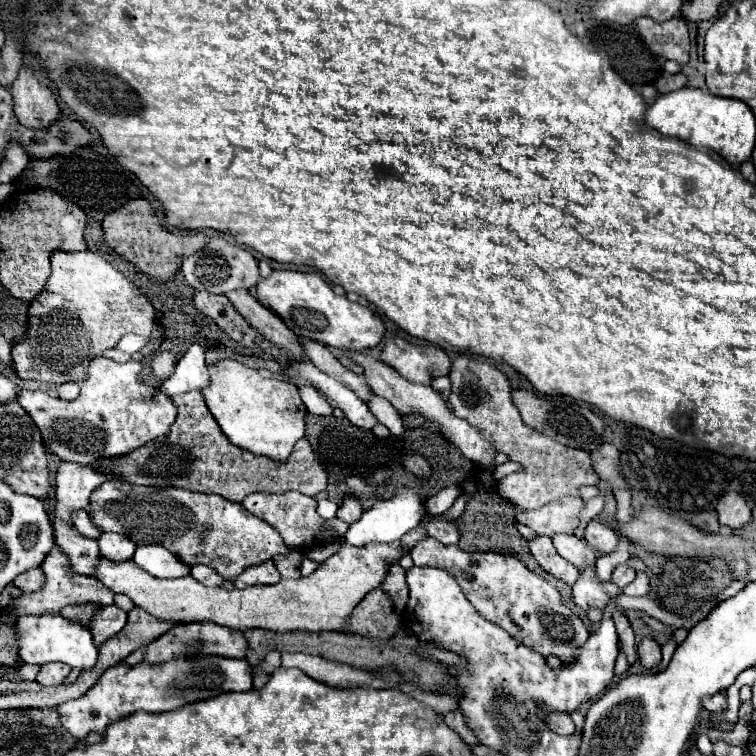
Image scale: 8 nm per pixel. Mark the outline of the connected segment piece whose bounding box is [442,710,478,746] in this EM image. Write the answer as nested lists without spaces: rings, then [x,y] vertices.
[[[456,710],[456,712],[444,714],[444,716],[442,716],[442,722],[444,722],[448,728],[452,728],[454,732],[458,732],[458,736],[460,736],[466,744],[470,744],[470,746],[476,746],[476,744],[478,744],[478,740],[476,740],[476,736],[472,734],[472,730],[468,730],[462,712]]]

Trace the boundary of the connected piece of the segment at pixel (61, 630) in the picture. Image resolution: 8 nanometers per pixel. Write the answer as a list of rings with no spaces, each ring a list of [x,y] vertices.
[[[18,616],[14,620],[14,628],[18,634],[18,648],[20,648],[20,656],[24,662],[28,664],[48,664],[48,662],[66,662],[70,666],[76,666],[80,670],[90,670],[96,664],[98,658],[98,648],[94,648],[92,644],[92,636],[88,632],[88,628],[84,628],[78,622],[70,622],[64,616]]]

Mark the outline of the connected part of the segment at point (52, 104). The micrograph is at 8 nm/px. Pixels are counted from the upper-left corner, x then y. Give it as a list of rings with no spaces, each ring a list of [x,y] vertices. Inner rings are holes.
[[[28,68],[20,70],[10,92],[14,98],[14,114],[26,128],[48,128],[48,124],[58,120],[60,108],[54,94]]]

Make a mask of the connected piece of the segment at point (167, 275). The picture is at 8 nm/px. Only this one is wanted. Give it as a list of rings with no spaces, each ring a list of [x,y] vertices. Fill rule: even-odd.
[[[130,200],[122,208],[118,208],[112,214],[106,214],[102,220],[102,230],[104,230],[104,240],[106,244],[120,254],[126,262],[130,262],[138,272],[148,274],[156,282],[172,280],[176,272],[182,266],[182,260],[186,256],[196,254],[206,246],[206,236],[202,232],[194,234],[178,234],[178,232],[168,232],[160,222],[156,212],[152,210],[148,200]]]

